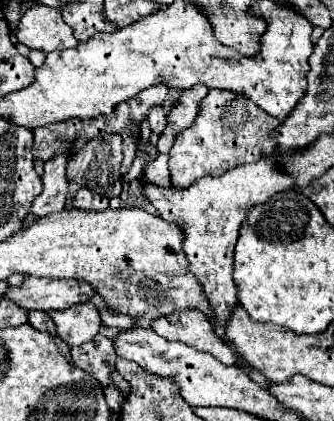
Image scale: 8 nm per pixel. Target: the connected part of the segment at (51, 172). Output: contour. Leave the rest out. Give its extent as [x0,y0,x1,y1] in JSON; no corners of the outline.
[31,155,67,219]

